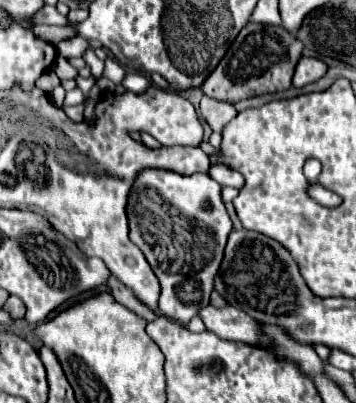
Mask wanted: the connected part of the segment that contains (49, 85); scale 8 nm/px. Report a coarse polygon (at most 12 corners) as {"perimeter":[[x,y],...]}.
{"perimeter":[[46,70],[38,80],[36,88],[50,92],[60,84],[52,70]]}

